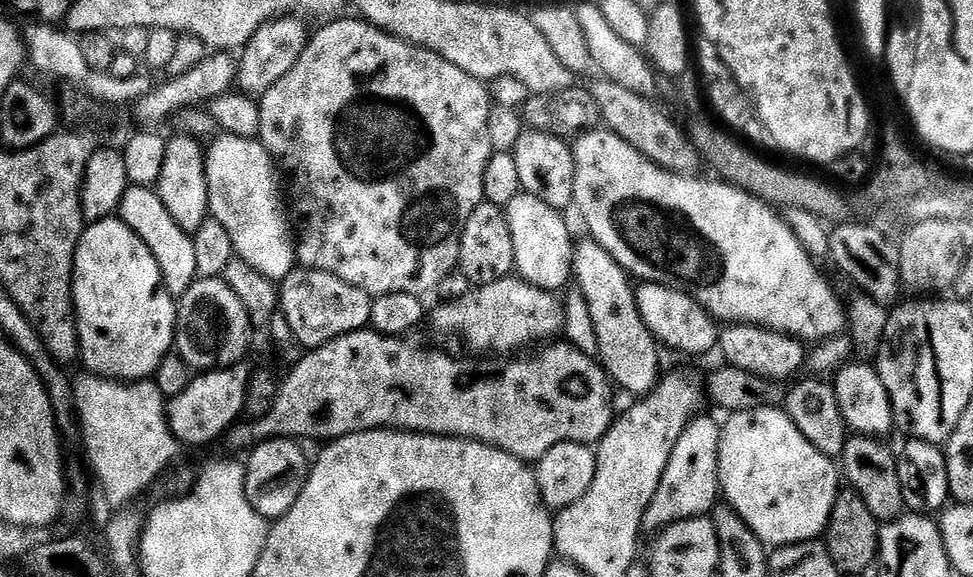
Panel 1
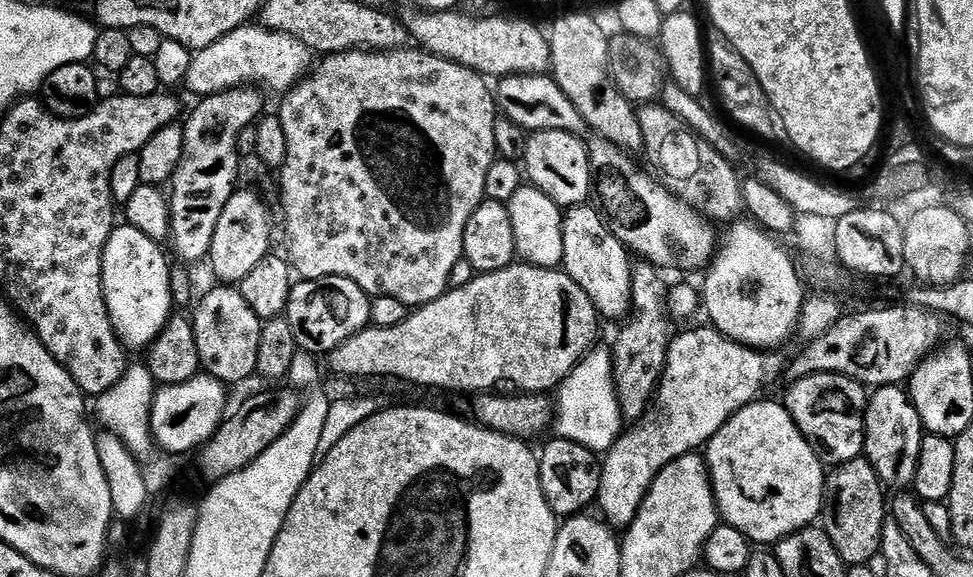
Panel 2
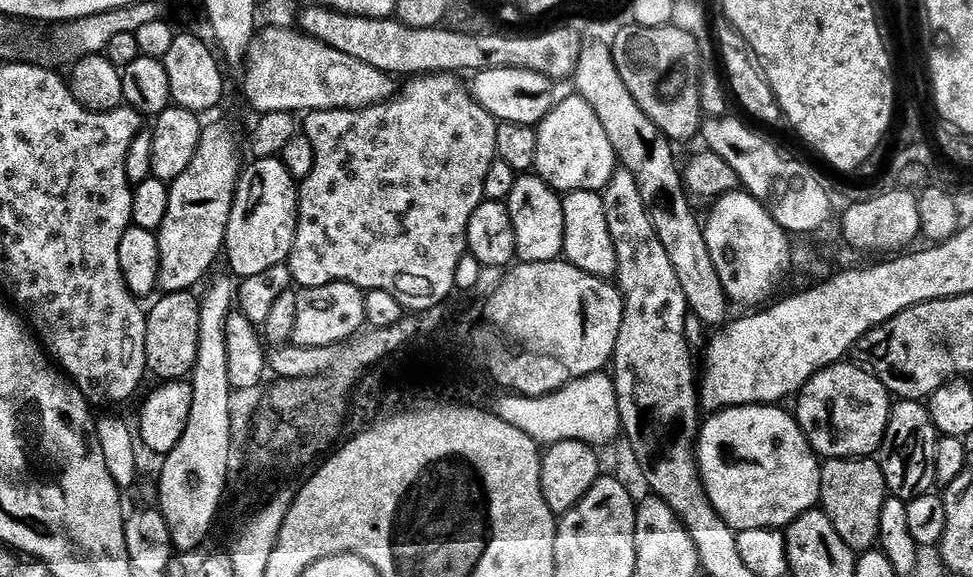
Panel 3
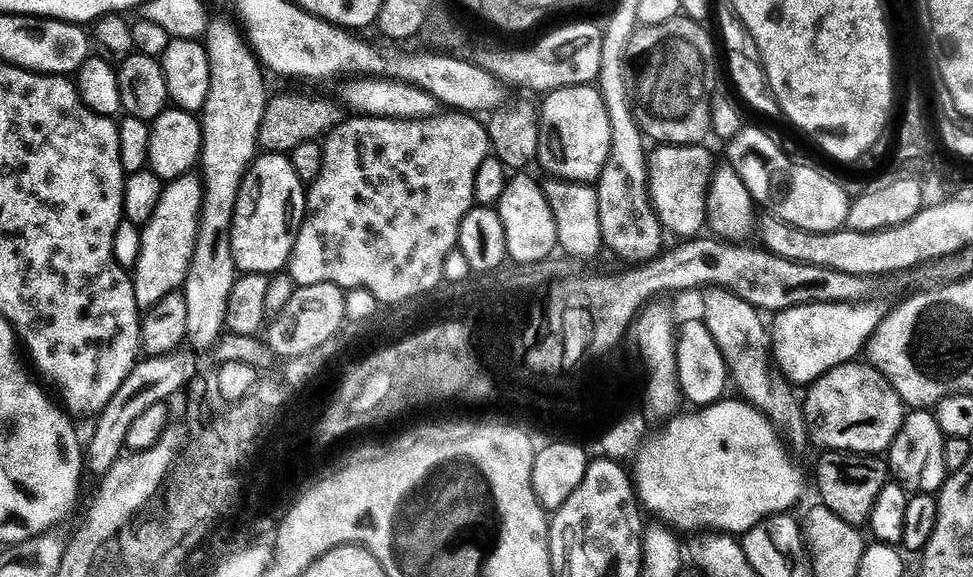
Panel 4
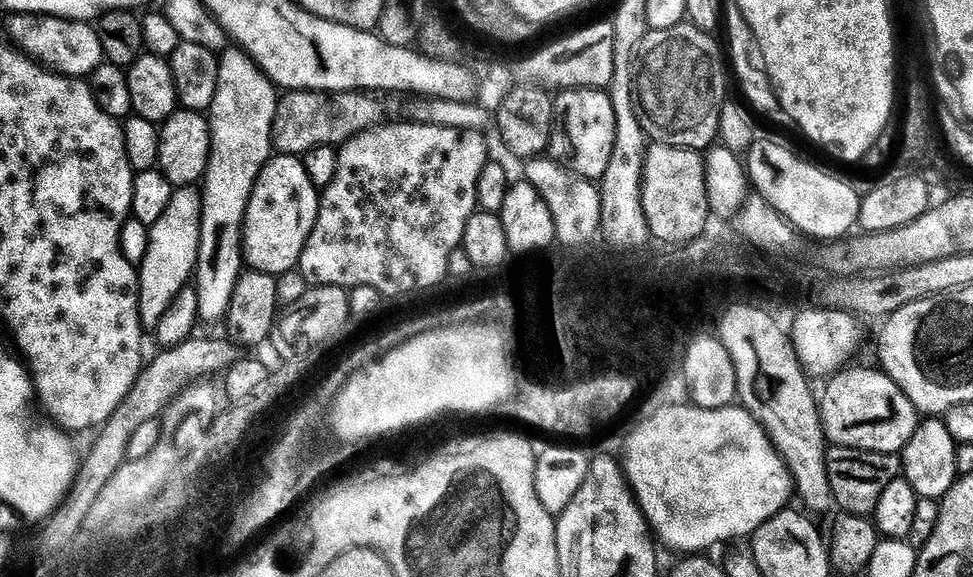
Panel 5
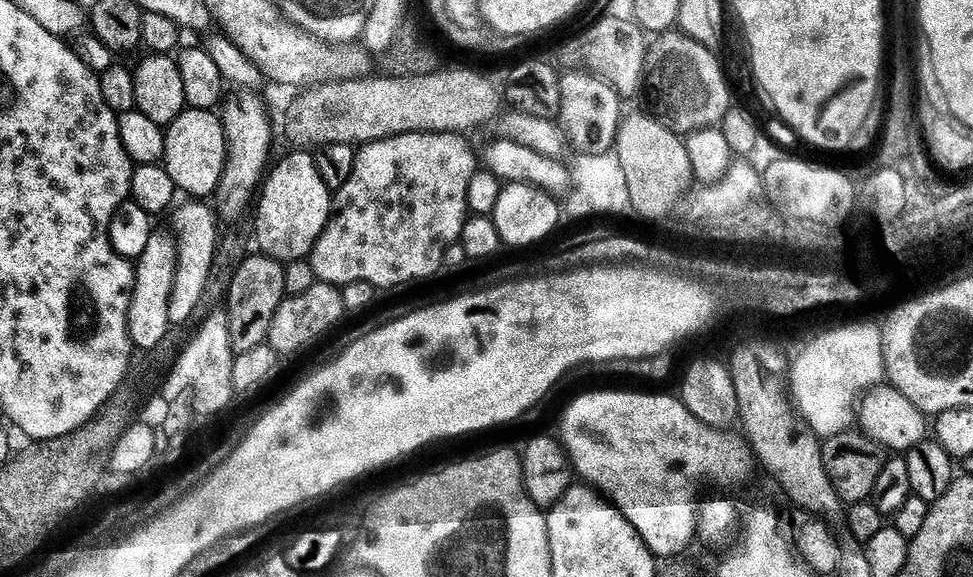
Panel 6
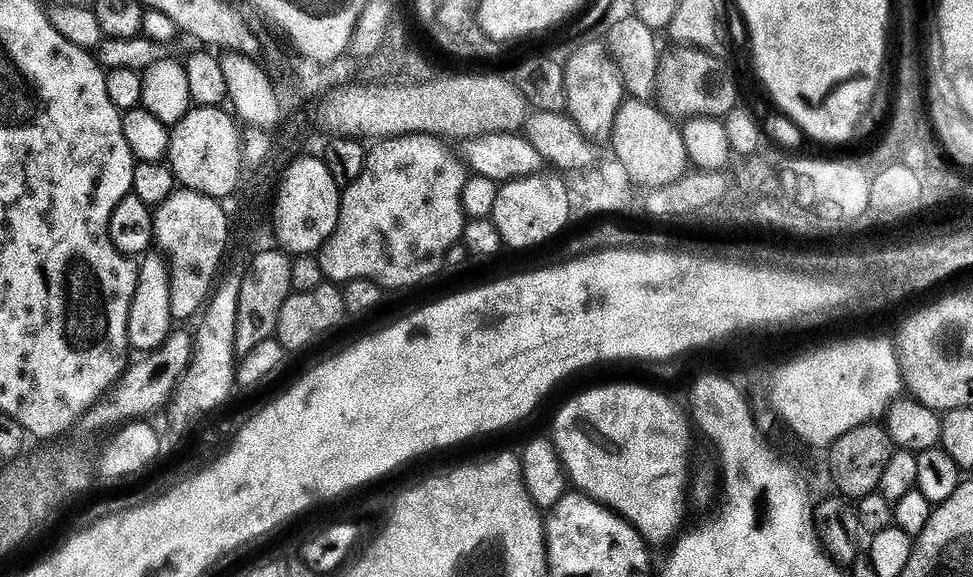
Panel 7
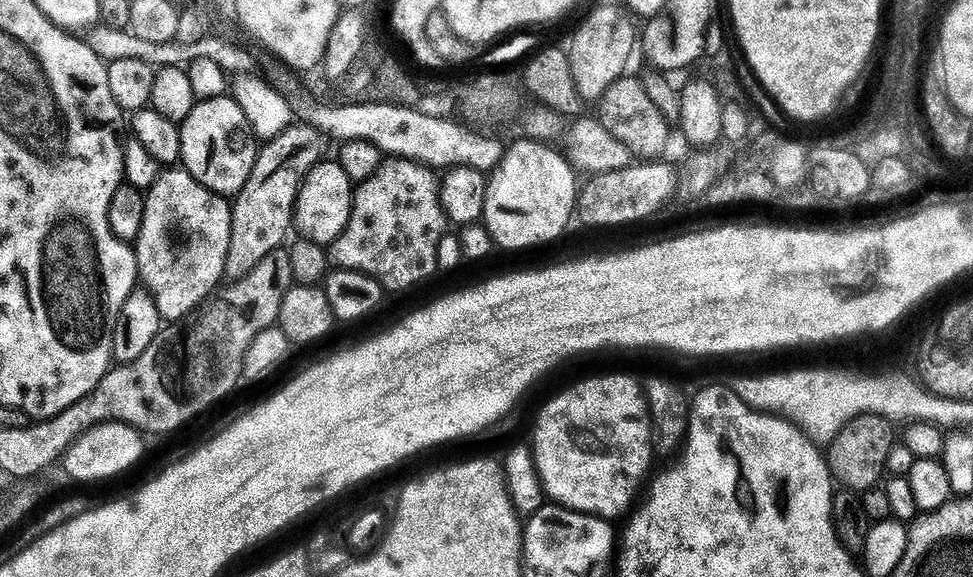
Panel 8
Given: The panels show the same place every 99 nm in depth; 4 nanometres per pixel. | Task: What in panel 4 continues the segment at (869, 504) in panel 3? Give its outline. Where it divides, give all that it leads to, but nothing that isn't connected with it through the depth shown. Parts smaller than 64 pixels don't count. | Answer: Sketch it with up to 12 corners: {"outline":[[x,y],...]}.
{"outline":[[830,452],[819,503],[863,529],[890,483],[879,455]]}

